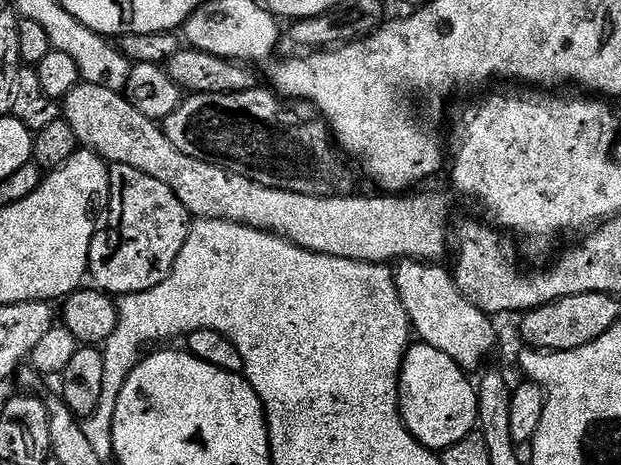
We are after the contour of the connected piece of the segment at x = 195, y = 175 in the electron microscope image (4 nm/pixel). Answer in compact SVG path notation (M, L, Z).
M79 82L78 86L72 89L72 93L68 93L64 100L64 117L68 121L68 125L72 125L79 144L83 148L98 152L107 164L123 163L124 165L132 165L132 169L140 169L140 173L148 173L148 177L156 177L156 181L160 181L164 185L168 185L168 189L172 189L172 193L176 193L176 197L180 197L180 201L184 205L184 209L188 209L191 216L195 220L200 219L223 219L229 223L244 223L248 227L256 227L264 231L273 231L287 239L297 247L304 247L309 251L315 251L321 255L331 255L332 257L344 257L354 261L364 261L365 263L381 263L389 264L389 259L393 261L401 261L403 259L412 259L415 261L438 261L442 254L446 251L446 235L448 239L448 224L450 219L450 207L446 204L446 199L442 195L414 195L418 193L377 193L378 195L358 195L359 193L351 193L348 195L305 195L304 193L292 193L291 191L281 191L275 187L265 187L256 181L252 181L248 177L244 177L235 171L229 171L226 167L221 167L215 163L208 161L200 161L196 157L188 157L188 153L180 153L180 149L176 149L176 145L172 145L172 141L168 141L165 130L155 120L144 117L144 113L140 113L140 109L136 109L130 102L126 100L125 94L112 89L100 89L100 85L92 85L91 83Z

